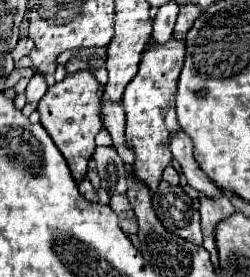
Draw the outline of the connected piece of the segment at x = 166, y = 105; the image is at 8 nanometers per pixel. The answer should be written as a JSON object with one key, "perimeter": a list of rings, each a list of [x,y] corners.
{"perimeter":[[[174,36],[166,44],[150,42],[142,54],[138,74],[126,86],[122,98],[122,106],[126,110],[126,140],[128,146],[136,152],[134,174],[152,192],[162,180],[162,170],[172,162],[170,132],[166,130],[164,116],[170,110],[170,100],[176,94],[176,82],[184,64],[184,52],[184,40],[178,40]]]}

